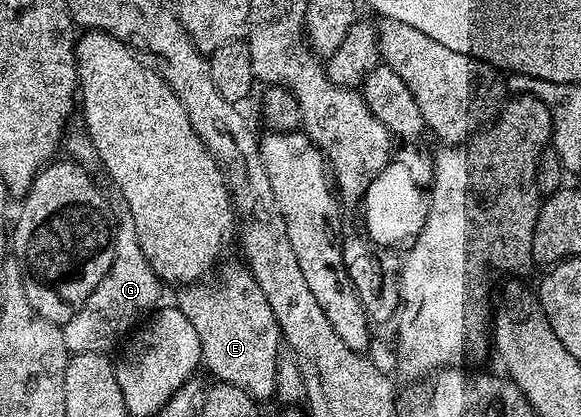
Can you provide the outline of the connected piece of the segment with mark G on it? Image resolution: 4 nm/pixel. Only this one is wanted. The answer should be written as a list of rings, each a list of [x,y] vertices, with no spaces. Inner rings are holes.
[[[126,214],[120,216],[115,230],[113,266],[109,266],[105,278],[97,282],[97,290],[89,294],[85,306],[77,310],[77,314],[69,323],[62,325],[68,353],[110,353],[112,351],[110,348],[119,339],[122,341],[140,323],[139,316],[146,317],[160,303],[158,300],[161,281],[153,270],[149,258],[145,258],[145,250],[141,250],[141,242],[137,242],[137,230],[133,226],[133,218]]]

